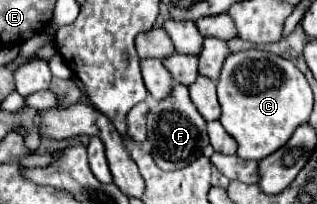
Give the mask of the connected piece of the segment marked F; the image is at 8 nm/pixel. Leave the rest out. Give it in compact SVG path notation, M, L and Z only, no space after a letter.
M175 85L167 101L159 101L147 117L147 143L151 145L151 155L163 171L175 171L191 165L203 155L203 149L209 145L207 121L195 109L189 89L185 85Z

